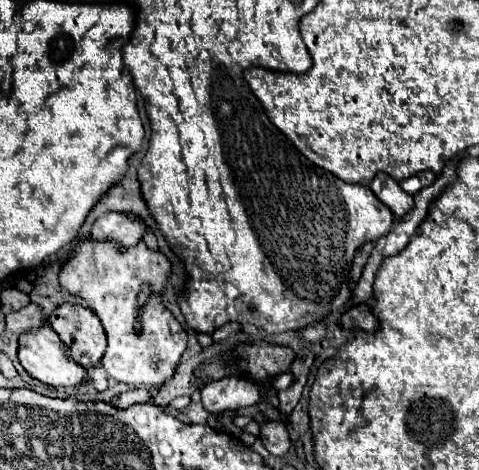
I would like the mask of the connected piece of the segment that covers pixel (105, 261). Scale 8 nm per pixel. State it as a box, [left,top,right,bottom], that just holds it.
[60,239,186,385]

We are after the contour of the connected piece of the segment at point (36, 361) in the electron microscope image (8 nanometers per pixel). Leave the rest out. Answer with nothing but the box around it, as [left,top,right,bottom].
[18,325,86,387]

